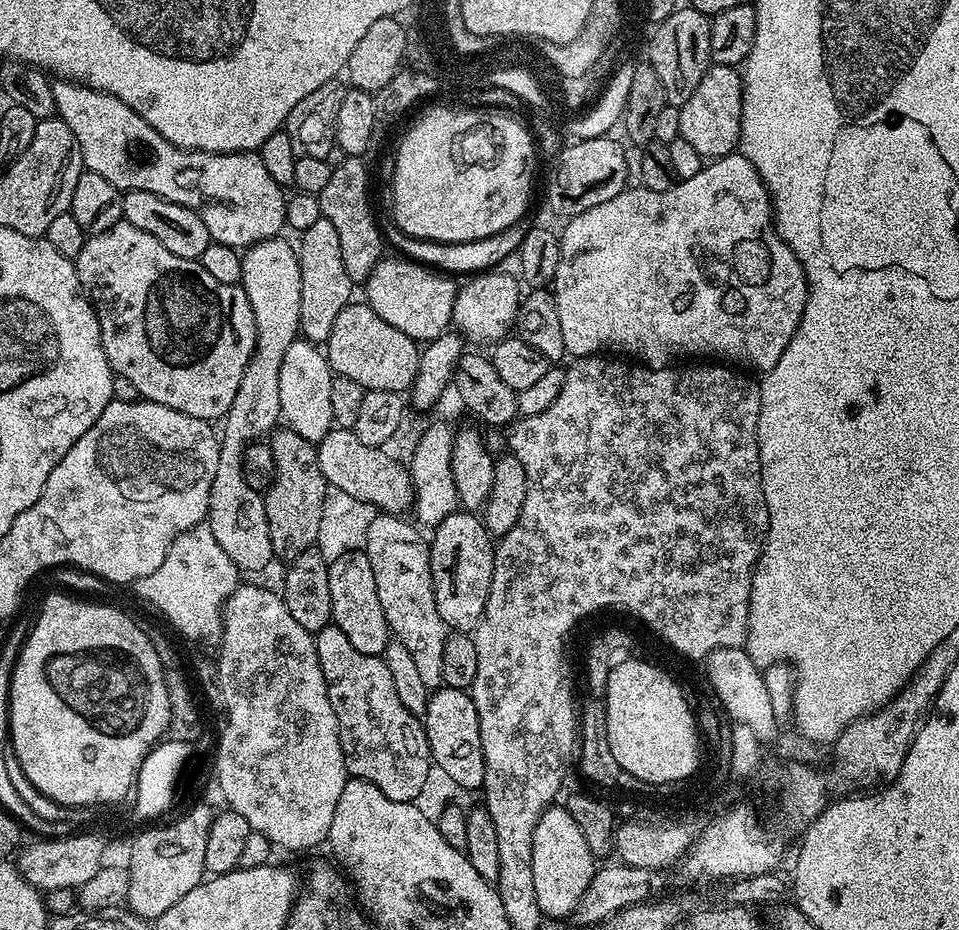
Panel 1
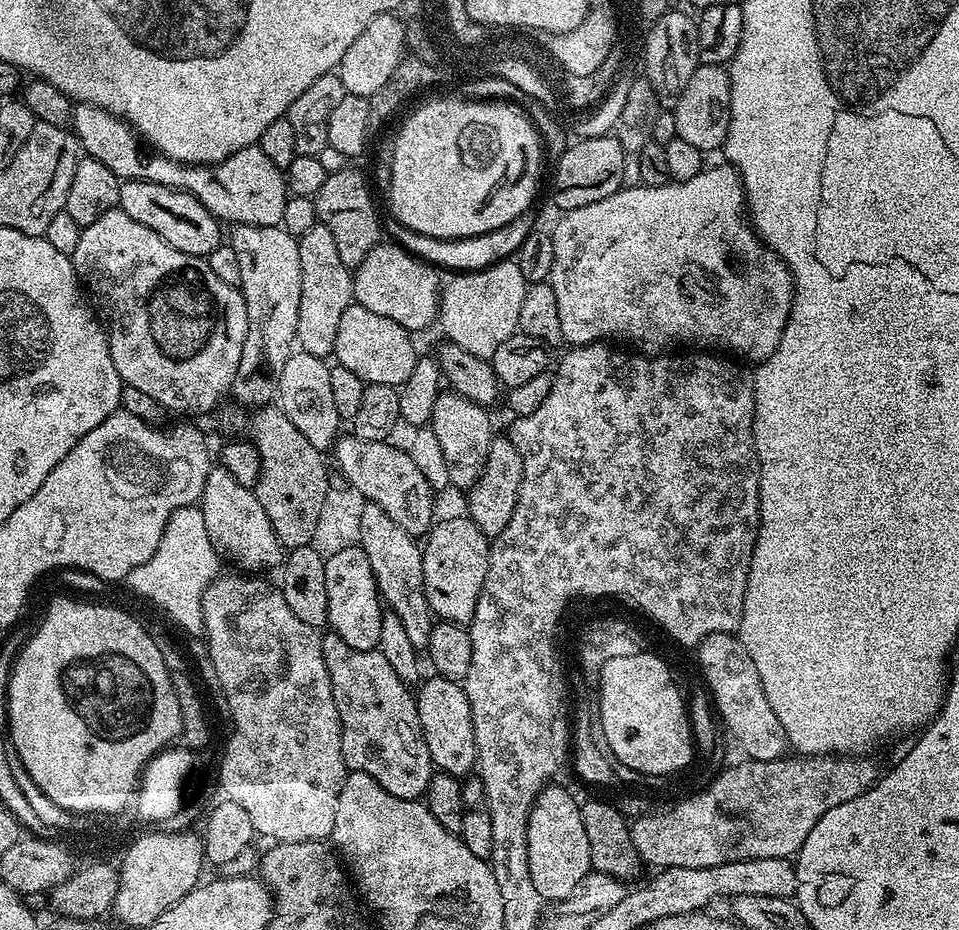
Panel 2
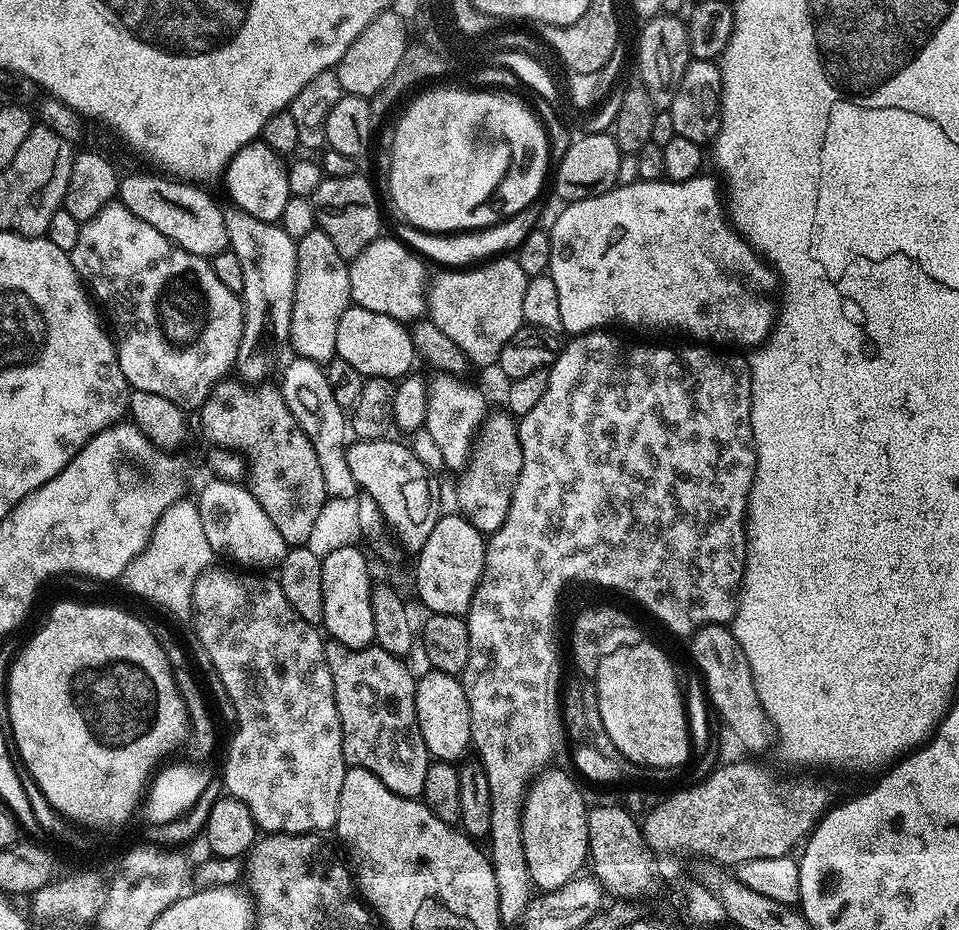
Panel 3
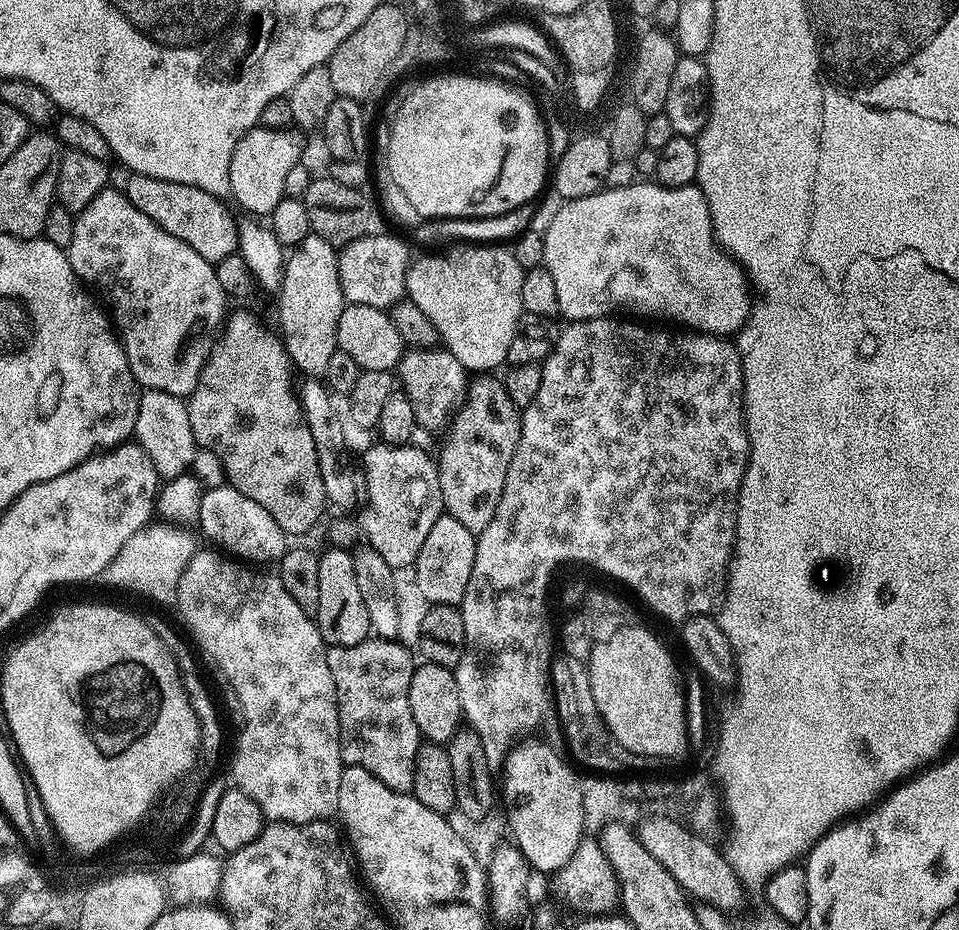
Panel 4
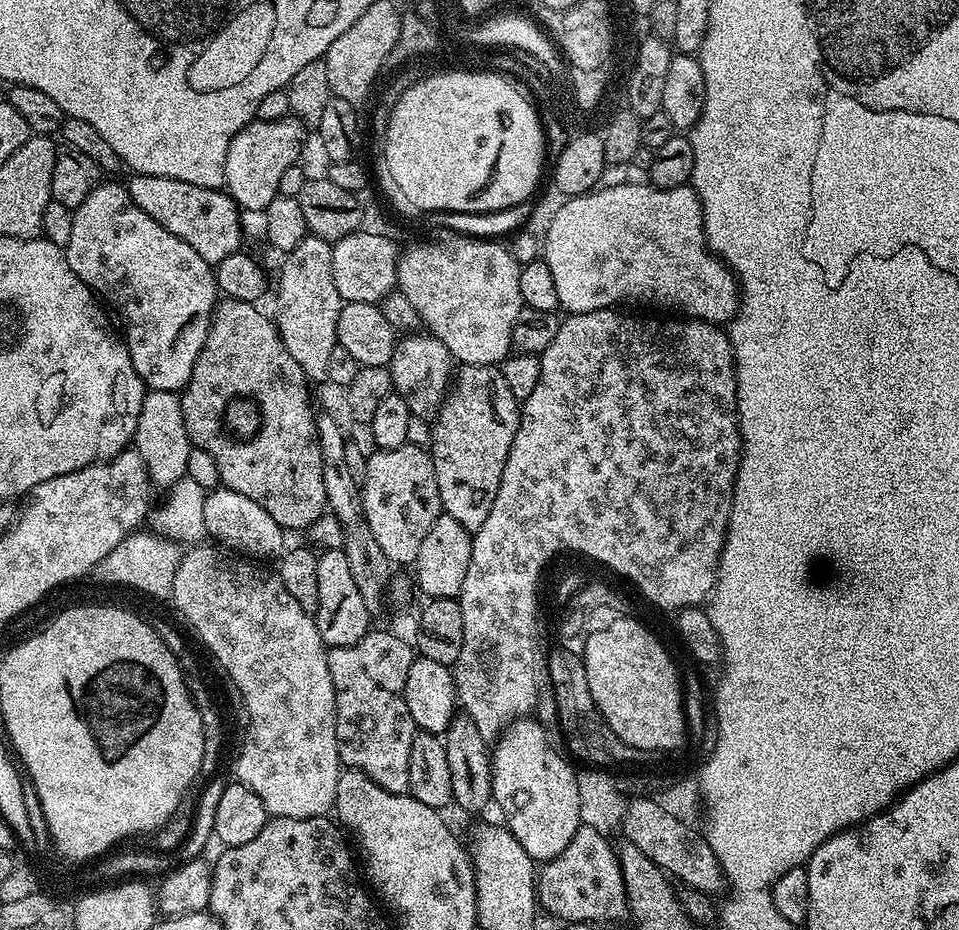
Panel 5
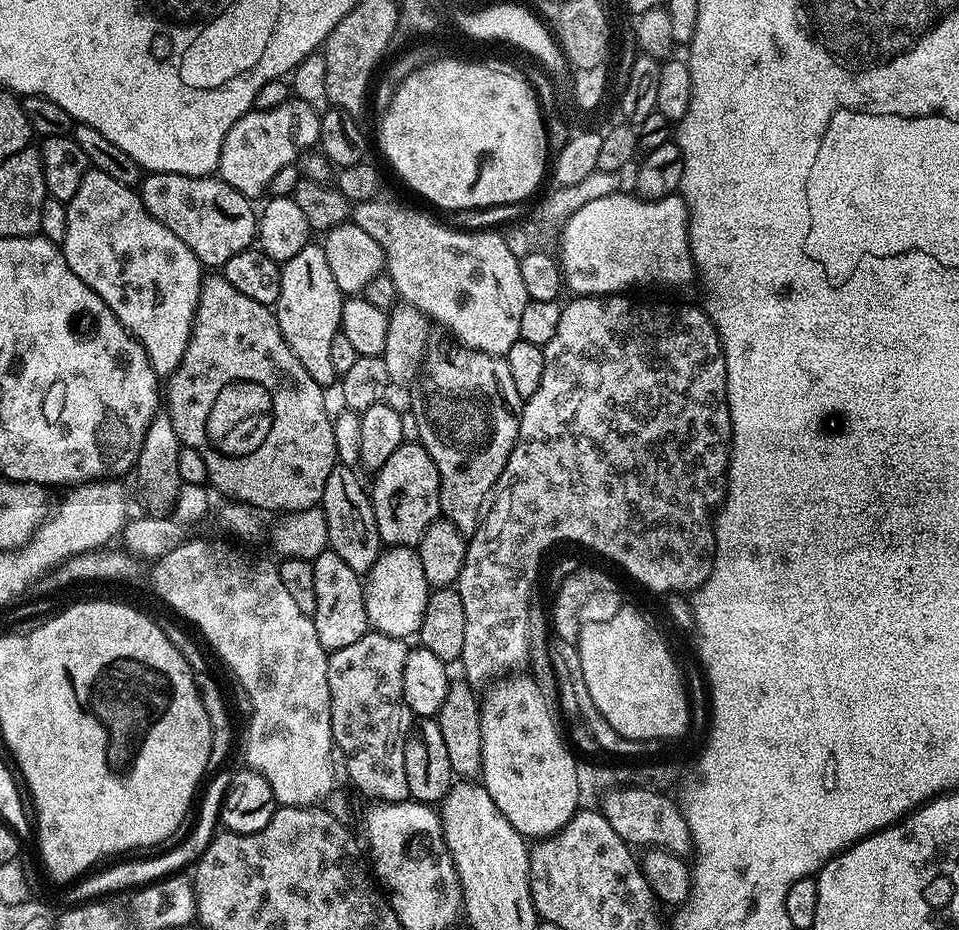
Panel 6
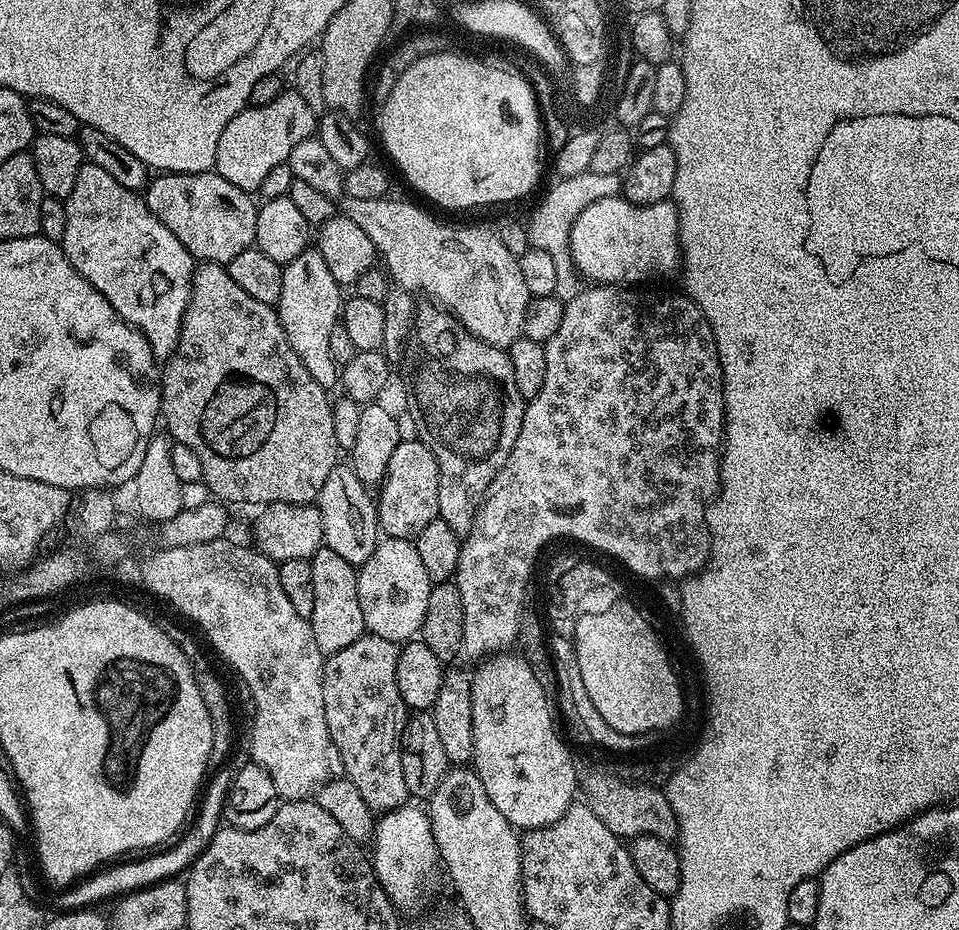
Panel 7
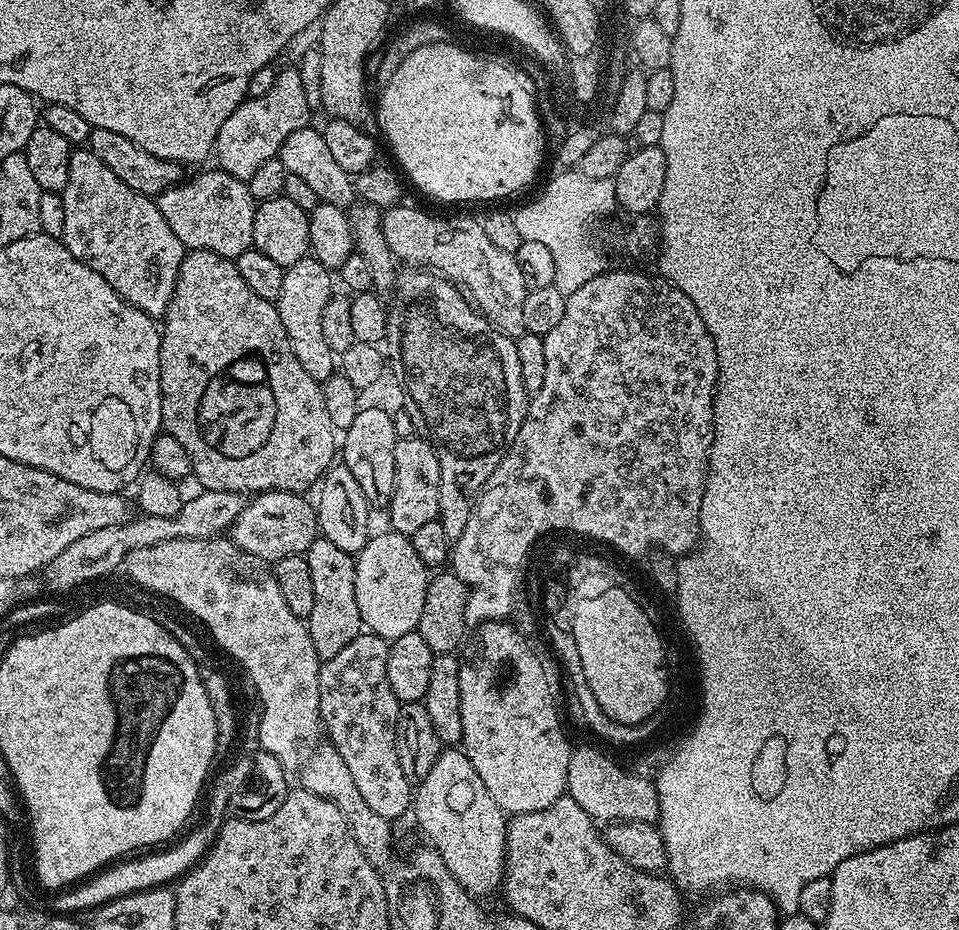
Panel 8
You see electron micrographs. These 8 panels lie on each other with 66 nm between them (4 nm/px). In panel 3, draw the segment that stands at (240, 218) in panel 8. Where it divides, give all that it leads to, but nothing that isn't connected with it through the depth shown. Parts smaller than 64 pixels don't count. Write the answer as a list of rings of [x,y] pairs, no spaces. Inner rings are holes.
[[[152,172],[121,175],[118,203],[126,206],[130,214],[142,218],[142,222],[150,222],[150,226],[154,226],[158,234],[192,256],[211,258],[225,251],[228,248],[228,231],[224,221],[224,208],[216,205],[216,200],[210,193],[204,192],[208,190],[192,182]]]

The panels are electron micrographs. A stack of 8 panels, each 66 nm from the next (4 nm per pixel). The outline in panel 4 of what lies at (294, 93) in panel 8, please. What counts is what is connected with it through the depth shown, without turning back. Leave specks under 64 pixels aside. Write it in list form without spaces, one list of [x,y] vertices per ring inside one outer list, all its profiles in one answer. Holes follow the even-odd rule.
[[[261,126],[251,128],[238,142],[234,150],[234,158],[230,158],[230,192],[245,208],[245,213],[256,218],[271,217],[274,206],[284,199],[286,174],[295,164],[301,163],[300,140],[295,131],[276,131]]]

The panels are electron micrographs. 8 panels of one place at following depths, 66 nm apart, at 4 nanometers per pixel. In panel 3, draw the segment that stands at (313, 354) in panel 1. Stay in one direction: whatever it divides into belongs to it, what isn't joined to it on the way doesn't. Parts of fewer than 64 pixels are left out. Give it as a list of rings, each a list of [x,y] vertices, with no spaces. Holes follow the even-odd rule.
[[[292,358],[284,368],[284,377],[278,381],[280,393],[284,396],[290,414],[294,414],[296,424],[310,438],[310,446],[314,446],[314,454],[318,454],[318,466],[322,466],[322,482],[326,482],[329,497],[334,499],[350,499],[356,496],[358,485],[354,474],[350,474],[350,462],[346,462],[346,439],[350,432],[346,423],[346,412],[334,402],[334,393],[330,390],[330,382],[326,382],[326,374],[321,365],[313,360]]]

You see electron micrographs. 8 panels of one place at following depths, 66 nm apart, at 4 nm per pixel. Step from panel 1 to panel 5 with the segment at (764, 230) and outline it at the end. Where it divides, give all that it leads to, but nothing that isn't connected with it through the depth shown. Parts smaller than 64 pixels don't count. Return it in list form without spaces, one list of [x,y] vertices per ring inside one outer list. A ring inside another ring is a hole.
[[[629,182],[613,188],[597,187],[585,192],[584,195],[565,199],[564,205],[552,216],[548,224],[548,233],[542,236],[542,258],[550,266],[550,274],[554,274],[554,286],[558,286],[558,302],[565,313],[593,312],[603,308],[620,306],[623,300],[637,300],[640,304],[657,304],[660,308],[673,308],[676,314],[684,318],[703,320],[705,324],[724,326],[731,321],[738,311],[741,293],[738,291],[738,281],[731,268],[715,255],[704,237],[704,212],[700,208],[700,200],[695,188],[654,188],[651,183],[635,184]]]

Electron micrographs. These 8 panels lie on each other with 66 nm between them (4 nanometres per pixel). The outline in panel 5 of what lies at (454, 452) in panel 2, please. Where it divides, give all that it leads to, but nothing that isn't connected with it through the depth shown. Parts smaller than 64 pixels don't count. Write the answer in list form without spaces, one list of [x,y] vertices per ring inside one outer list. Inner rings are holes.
[[[415,332],[397,341],[388,369],[395,393],[407,402],[412,415],[428,418],[439,409],[449,391],[454,361],[440,339],[426,332]]]

